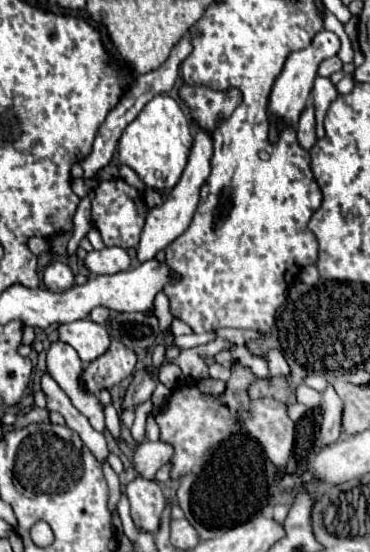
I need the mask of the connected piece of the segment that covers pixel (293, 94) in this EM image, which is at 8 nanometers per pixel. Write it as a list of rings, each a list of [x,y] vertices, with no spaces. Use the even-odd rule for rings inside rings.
[[[320,31],[314,35],[312,43],[306,47],[306,49],[300,49],[300,51],[292,51],[284,63],[284,69],[282,73],[278,75],[274,87],[272,87],[272,93],[270,93],[270,101],[268,101],[268,113],[270,117],[276,121],[276,119],[282,119],[286,121],[288,125],[296,127],[298,123],[298,117],[300,113],[304,111],[304,107],[308,105],[310,101],[310,93],[312,93],[312,87],[314,87],[314,79],[316,79],[316,71],[318,71],[318,65],[326,59],[326,57],[334,57],[340,49],[340,39],[336,33],[332,31]]]

